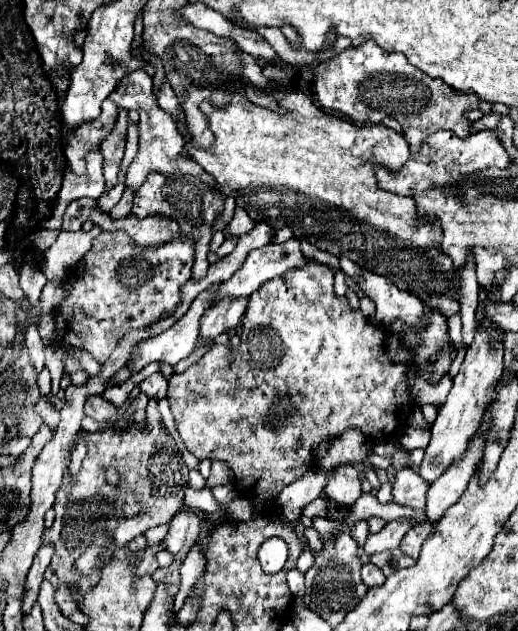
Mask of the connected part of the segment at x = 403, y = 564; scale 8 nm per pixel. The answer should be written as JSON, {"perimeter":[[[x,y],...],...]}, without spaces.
{"perimeter":[[[399,548],[397,550],[387,550],[387,552],[381,552],[381,554],[373,554],[371,556],[371,562],[375,566],[379,566],[383,570],[385,576],[389,576],[395,568],[407,568],[407,566],[413,566],[415,560],[405,556]]]}

